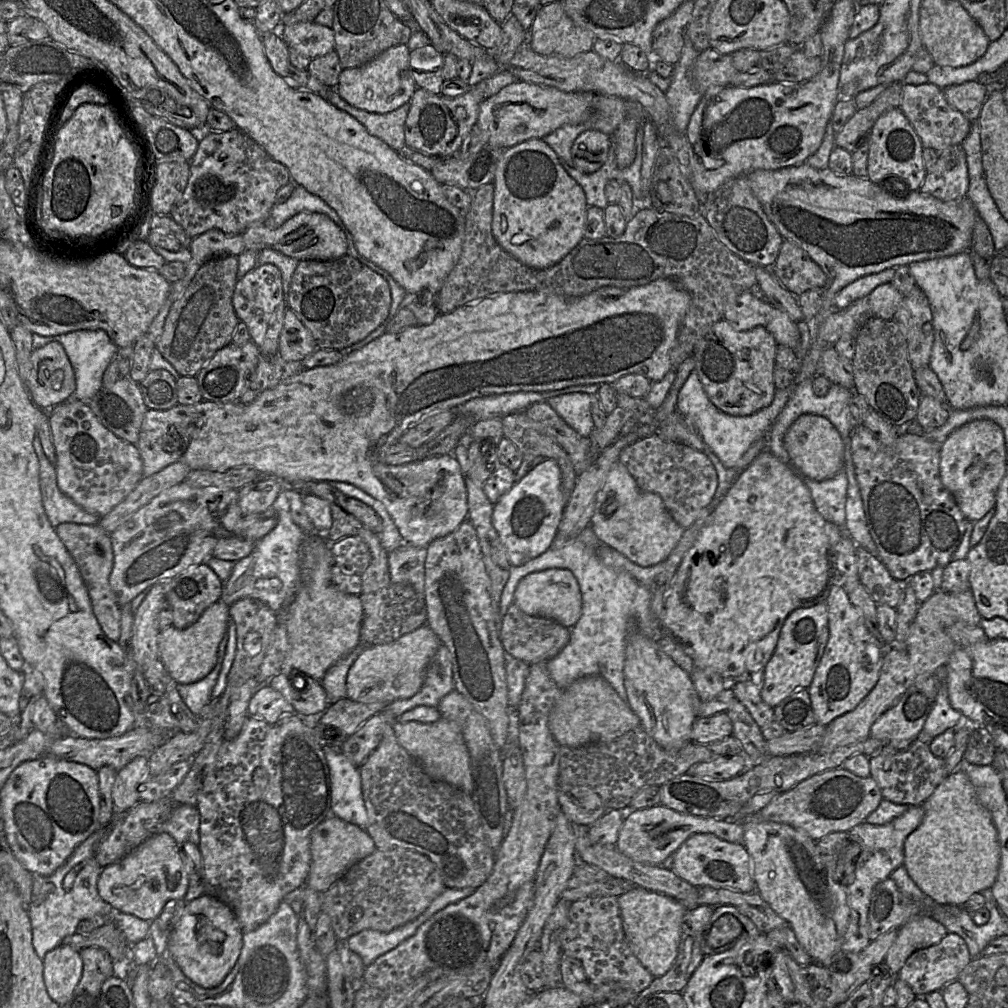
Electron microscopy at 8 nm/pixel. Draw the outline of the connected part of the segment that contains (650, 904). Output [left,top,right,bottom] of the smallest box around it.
[618,886,687,977]

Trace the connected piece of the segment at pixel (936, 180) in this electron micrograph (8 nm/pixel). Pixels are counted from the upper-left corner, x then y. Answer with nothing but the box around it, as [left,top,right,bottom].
[919,144,969,202]

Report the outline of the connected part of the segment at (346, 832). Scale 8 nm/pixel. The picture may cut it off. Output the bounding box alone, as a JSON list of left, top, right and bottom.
[305,816,375,893]

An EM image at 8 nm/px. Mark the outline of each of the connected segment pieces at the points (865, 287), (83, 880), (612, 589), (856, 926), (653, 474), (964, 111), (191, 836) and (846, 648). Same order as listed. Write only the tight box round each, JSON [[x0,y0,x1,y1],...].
[[834,268,895,311],[27,828,116,960],[524,525,664,703],[841,805,924,953],[619,434,718,529],[943,80,989,122],[161,805,200,846],[808,584,887,726]]

